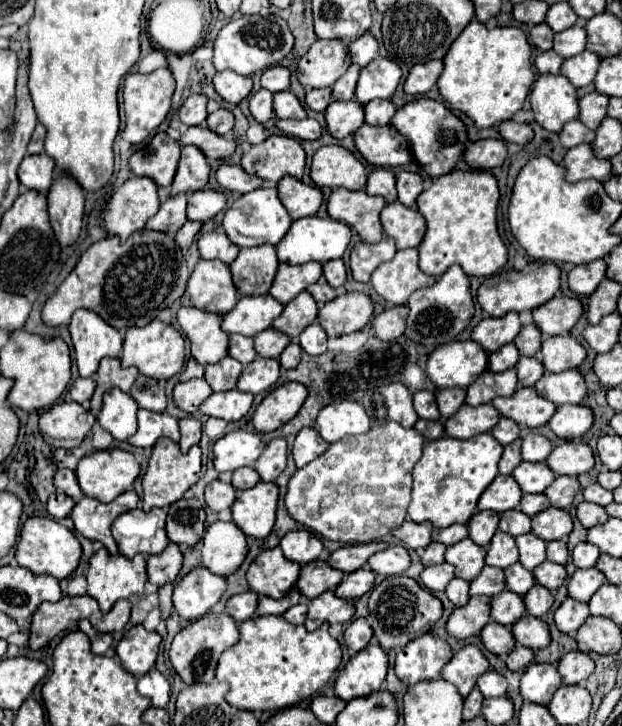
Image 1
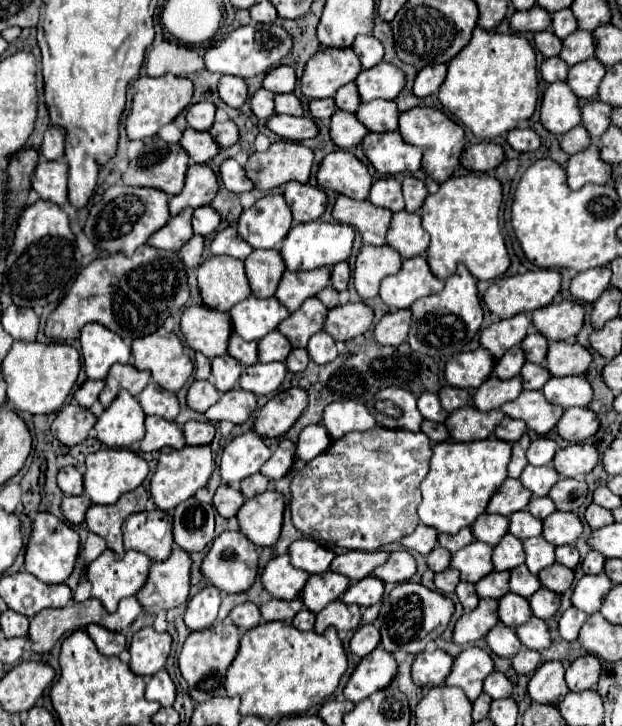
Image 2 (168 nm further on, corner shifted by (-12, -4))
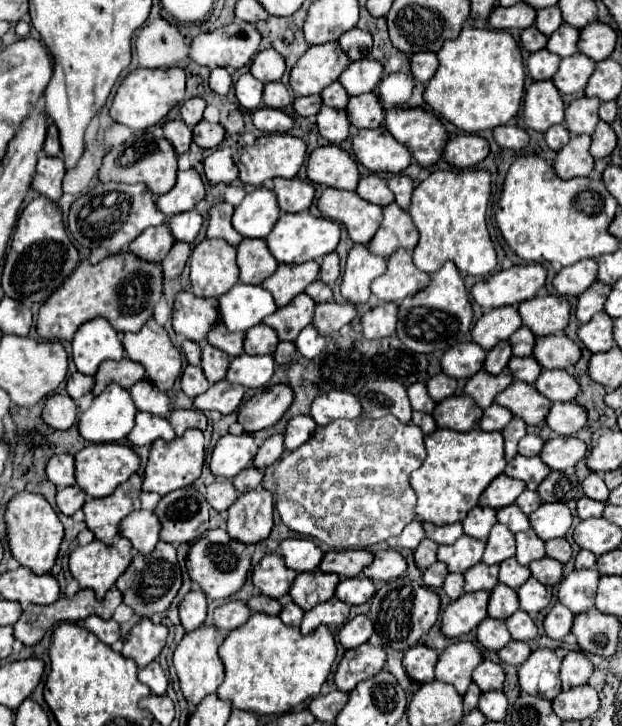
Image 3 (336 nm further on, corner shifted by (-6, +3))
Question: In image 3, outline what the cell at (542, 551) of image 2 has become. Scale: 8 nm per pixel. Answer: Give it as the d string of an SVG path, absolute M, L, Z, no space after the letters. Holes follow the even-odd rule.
M532 529L516 533L516 547L518 547L516 559L520 565L528 565L530 561L542 559L546 555L544 553L544 541L538 539L538 535L534 535Z

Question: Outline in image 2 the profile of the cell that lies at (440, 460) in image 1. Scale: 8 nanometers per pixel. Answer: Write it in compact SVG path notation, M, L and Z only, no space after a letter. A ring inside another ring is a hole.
M496 436L474 442L446 440L434 444L434 454L430 460L430 472L422 482L422 502L418 506L418 516L426 526L436 528L444 534L456 534L486 510L488 500L506 480L510 450L512 446Z

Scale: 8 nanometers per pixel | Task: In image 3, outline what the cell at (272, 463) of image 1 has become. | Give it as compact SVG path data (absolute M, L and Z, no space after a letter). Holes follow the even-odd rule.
M276 433L276 435L268 437L262 443L262 447L258 449L258 453L254 457L254 467L258 467L258 469L270 467L272 463L276 463L282 457L282 453L284 453L284 435Z

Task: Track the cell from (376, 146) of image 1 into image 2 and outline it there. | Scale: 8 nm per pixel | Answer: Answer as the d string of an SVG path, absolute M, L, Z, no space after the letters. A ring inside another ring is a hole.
M384 132L384 134L368 134L362 140L364 156L380 174L400 174L400 172L416 172L420 170L420 148L408 146L402 140L400 132Z

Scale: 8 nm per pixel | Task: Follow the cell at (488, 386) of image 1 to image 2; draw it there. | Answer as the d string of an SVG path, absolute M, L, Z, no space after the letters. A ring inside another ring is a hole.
M490 376L474 394L474 406L482 412L498 410L502 404L516 400L522 392L522 378L514 376L510 380L498 380Z

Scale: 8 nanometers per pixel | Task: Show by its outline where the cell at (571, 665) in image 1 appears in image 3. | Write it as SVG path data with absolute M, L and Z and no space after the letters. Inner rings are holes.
M570 651L562 659L562 669L560 669L562 689L570 689L570 687L576 687L576 685L586 685L592 671L594 671L594 665L582 651Z

